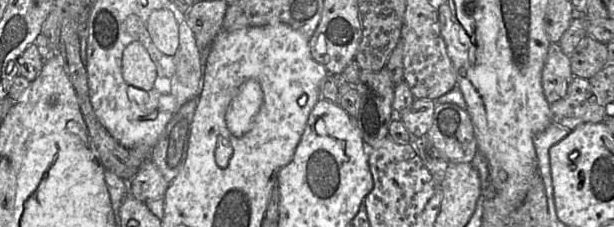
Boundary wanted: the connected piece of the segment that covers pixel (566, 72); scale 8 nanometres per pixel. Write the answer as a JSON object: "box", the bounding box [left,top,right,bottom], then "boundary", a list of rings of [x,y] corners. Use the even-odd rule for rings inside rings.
{"box":[541,43,573,105],"boundary":[[[558,43],[550,44],[541,75],[543,93],[550,105],[565,96],[567,87],[572,81],[573,77],[570,56],[562,52]]]}

